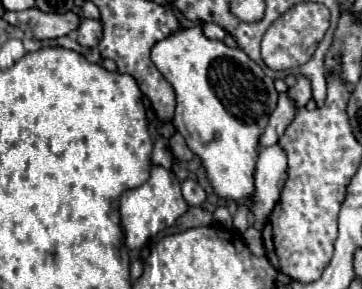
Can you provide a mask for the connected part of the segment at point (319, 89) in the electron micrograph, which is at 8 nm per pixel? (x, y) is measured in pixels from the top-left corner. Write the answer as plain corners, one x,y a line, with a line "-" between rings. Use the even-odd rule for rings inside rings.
324,36
318,44
318,54
314,54
306,64
302,64
292,74
304,74
312,82
312,94
316,98
316,106
324,106
326,100
326,76
324,76
324,54
332,42
332,36

